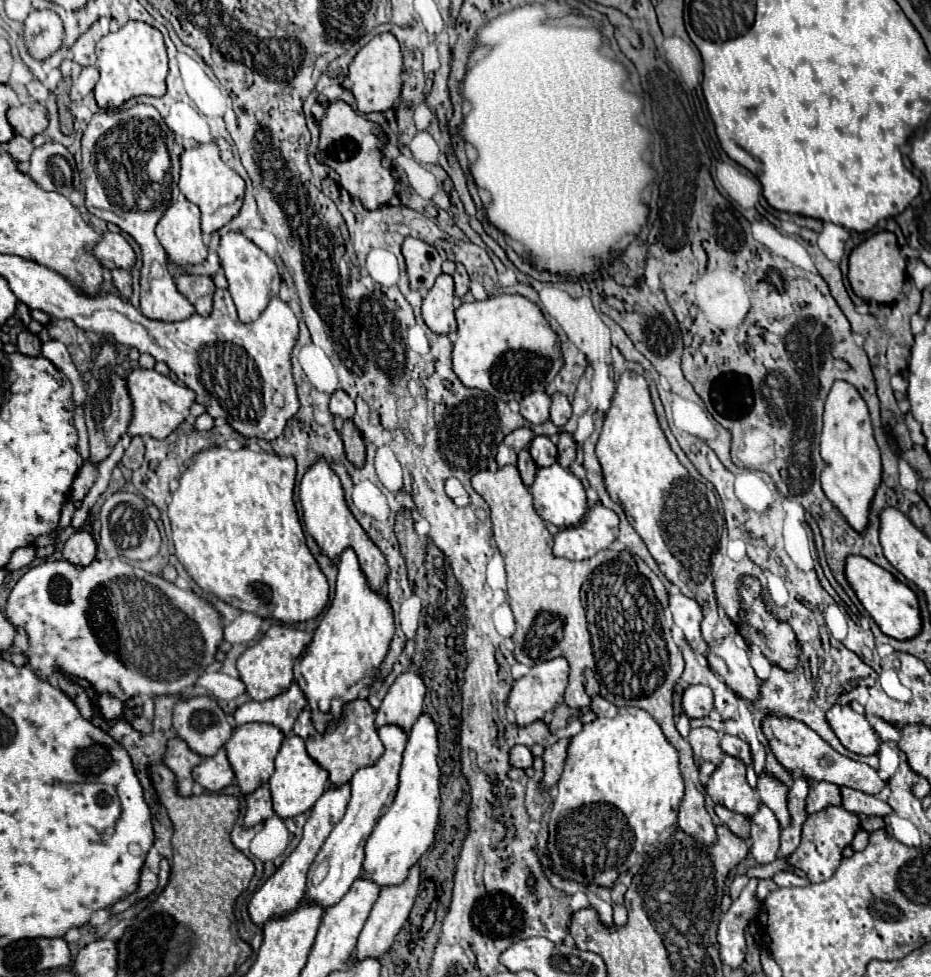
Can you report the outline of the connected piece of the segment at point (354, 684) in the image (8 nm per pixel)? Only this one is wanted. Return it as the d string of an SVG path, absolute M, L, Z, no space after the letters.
M346 548L338 562L334 600L324 612L312 642L294 666L296 680L302 686L312 712L312 722L320 732L326 728L326 722L340 716L346 702L354 700L364 686L374 682L380 664L388 654L394 630L394 610L388 598L370 588L364 572L360 570L356 552Z

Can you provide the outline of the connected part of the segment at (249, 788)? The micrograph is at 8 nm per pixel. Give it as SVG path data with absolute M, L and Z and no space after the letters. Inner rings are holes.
M250 722L250 724L242 724L236 726L232 738L226 742L226 752L228 752L228 760L234 768L236 780L240 784L240 790L244 794L254 792L258 786L266 784L268 778L274 772L274 758L282 746L284 740L284 732L280 728L276 728L274 724L262 724L262 722Z

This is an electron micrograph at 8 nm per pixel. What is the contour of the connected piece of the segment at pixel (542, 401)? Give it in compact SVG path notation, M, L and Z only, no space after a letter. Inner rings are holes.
M532 392L520 402L520 414L532 424L544 424L550 418L550 396L546 392Z

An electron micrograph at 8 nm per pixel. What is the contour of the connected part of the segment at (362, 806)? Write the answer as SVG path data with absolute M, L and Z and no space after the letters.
M386 724L378 728L380 740L384 744L384 754L374 762L372 766L360 768L352 776L352 798L348 804L348 810L344 818L334 826L330 836L326 838L324 846L320 848L314 864L310 866L308 872L308 882L306 882L306 898L314 900L316 904L328 908L336 904L352 886L352 882L360 876L362 872L362 860L364 860L364 846L374 830L374 824L386 814L390 808L396 790L398 790L398 770L402 764L402 752L408 740L408 732L404 728L398 728L398 724Z

